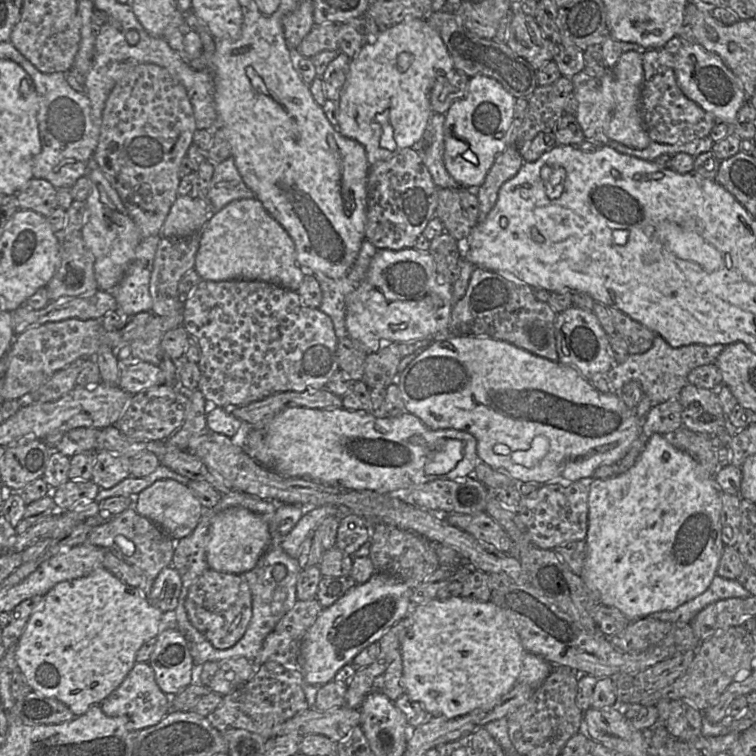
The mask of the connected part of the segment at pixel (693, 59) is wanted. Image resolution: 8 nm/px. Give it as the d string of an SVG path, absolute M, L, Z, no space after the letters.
M684 43L674 58L676 81L683 94L711 114L717 122L732 126L747 98L739 80L721 58L698 43Z

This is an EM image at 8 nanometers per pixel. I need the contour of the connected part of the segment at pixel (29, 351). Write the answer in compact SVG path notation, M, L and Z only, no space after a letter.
M140 312L124 316L122 323L113 331L107 331L101 319L81 320L70 318L48 322L27 329L17 335L7 351L8 368L3 377L1 397L4 400L19 399L37 390L57 371L79 358L94 358L102 345L119 349L122 344L131 343L142 335L142 331L153 316L152 312Z

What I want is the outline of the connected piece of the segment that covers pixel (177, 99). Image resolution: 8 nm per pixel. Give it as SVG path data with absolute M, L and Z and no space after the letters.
M151 63L132 68L110 92L102 111L102 123L93 159L119 195L142 239L159 235L180 184L178 176L182 159L193 143L196 131L193 108L185 87L170 73Z

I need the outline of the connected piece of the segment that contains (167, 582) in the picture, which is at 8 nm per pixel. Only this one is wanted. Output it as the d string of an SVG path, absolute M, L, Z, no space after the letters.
M172 566L166 567L156 577L148 601L163 613L175 611L181 588L182 581L177 570Z

